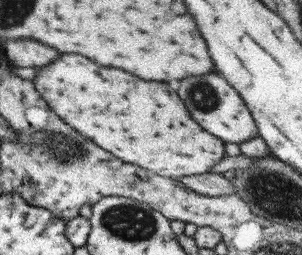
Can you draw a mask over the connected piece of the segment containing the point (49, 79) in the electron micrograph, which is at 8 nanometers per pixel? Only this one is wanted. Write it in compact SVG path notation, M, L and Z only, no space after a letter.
M61 55L51 65L39 67L37 77L33 81L35 81L35 87L41 93L41 97L49 103L49 107L67 125L77 129L83 137L91 139L95 145L113 153L121 161L139 165L161 177L177 179L190 175L201 175L209 172L221 159L227 157L226 143L219 141L205 129L201 129L191 119L191 115L187 113L187 107L183 105L183 101L177 97L177 93L167 83L143 81L121 69L111 69L111 67L107 69L107 67L95 65L93 61L89 61L81 55Z

